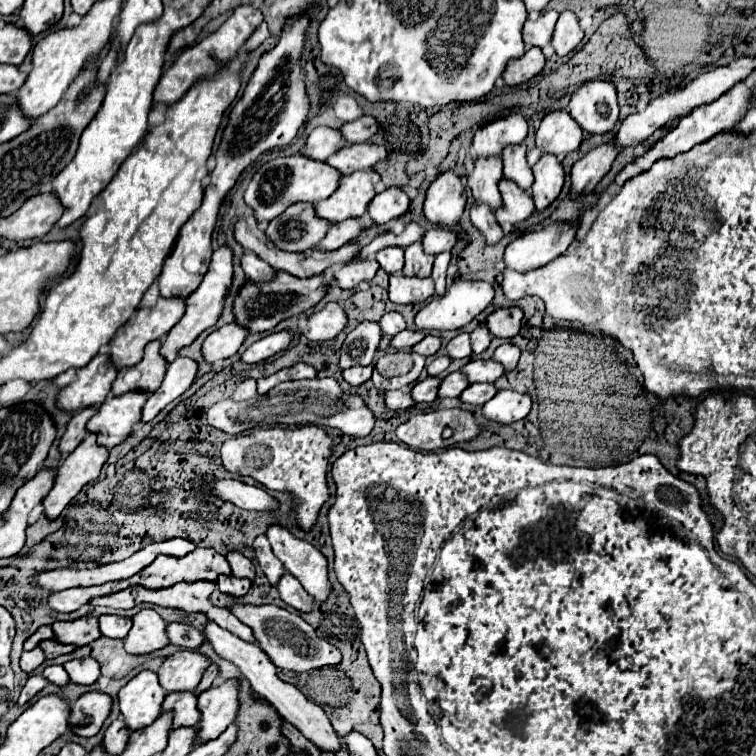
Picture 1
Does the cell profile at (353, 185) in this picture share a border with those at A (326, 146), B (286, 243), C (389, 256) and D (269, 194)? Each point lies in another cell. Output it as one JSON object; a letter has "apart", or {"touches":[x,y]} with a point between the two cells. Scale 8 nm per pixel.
{"A":"apart","B":{"touches":[319,217]},"C":"apart","D":{"touches":[330,194]}}

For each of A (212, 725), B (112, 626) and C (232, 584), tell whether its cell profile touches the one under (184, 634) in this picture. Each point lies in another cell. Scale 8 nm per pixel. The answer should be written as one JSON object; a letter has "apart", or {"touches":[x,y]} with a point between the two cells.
{"A":"apart","B":"apart","C":"apart"}

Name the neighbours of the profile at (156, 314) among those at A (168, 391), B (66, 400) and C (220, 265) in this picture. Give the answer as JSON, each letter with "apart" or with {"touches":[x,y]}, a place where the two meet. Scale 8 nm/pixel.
{"A":"apart","B":{"touches":[111,362]},"C":{"touches":[181,317]}}

